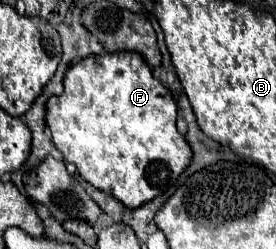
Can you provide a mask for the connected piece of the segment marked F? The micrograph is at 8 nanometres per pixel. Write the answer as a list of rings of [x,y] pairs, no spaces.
[[[135,52],[89,56],[71,66],[63,80],[63,92],[49,98],[47,112],[47,126],[65,162],[73,162],[91,186],[117,198],[127,208],[143,206],[155,196],[161,196],[189,166],[193,154],[175,122],[177,104],[171,92],[151,74],[151,68]]]

